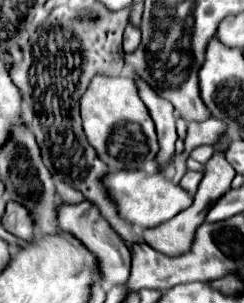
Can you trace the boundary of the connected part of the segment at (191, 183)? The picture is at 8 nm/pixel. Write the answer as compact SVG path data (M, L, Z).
M186 170L186 174L182 176L182 180L180 180L180 186L190 194L190 196L194 196L194 192L196 192L196 188L198 188L198 180L202 178L202 172L192 172L192 170Z

